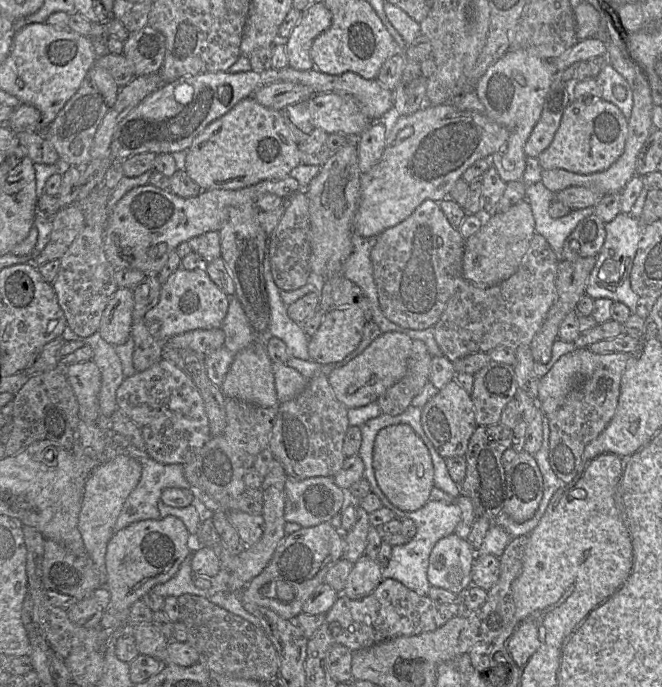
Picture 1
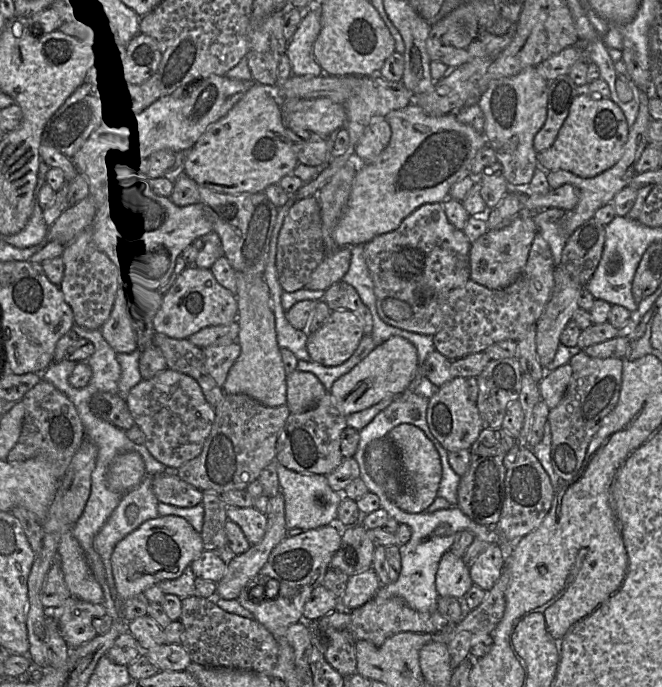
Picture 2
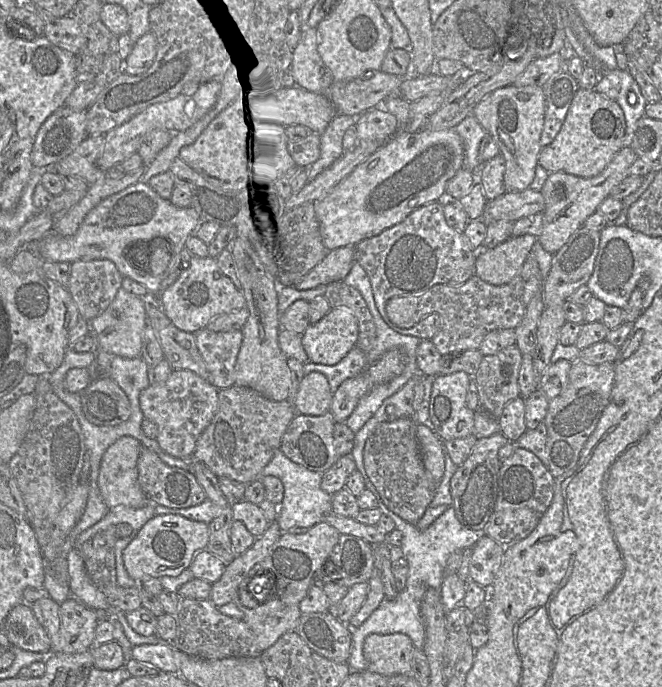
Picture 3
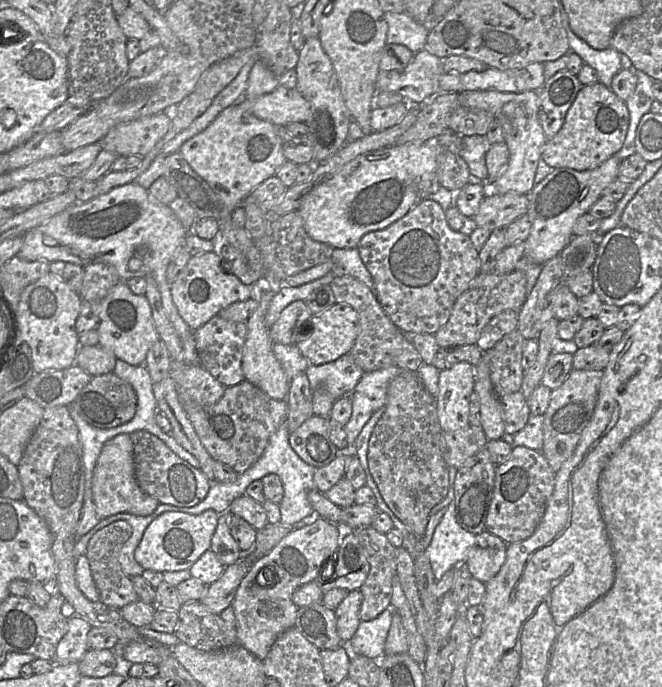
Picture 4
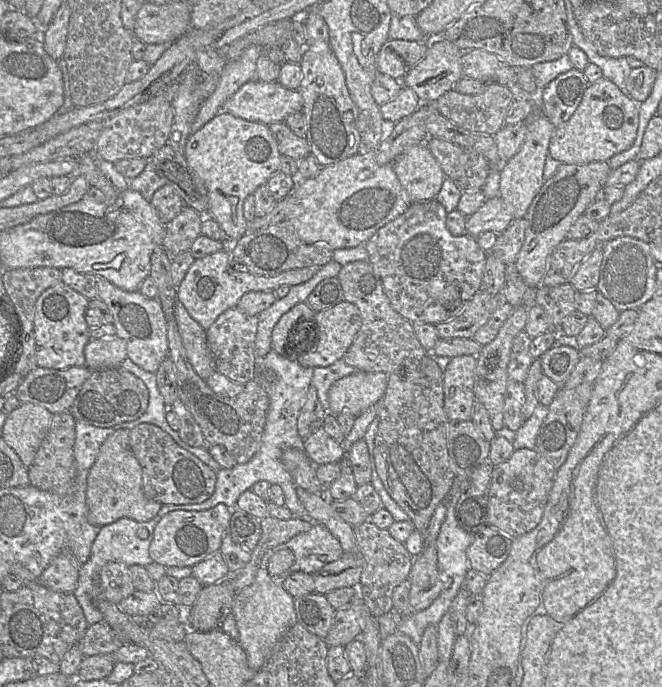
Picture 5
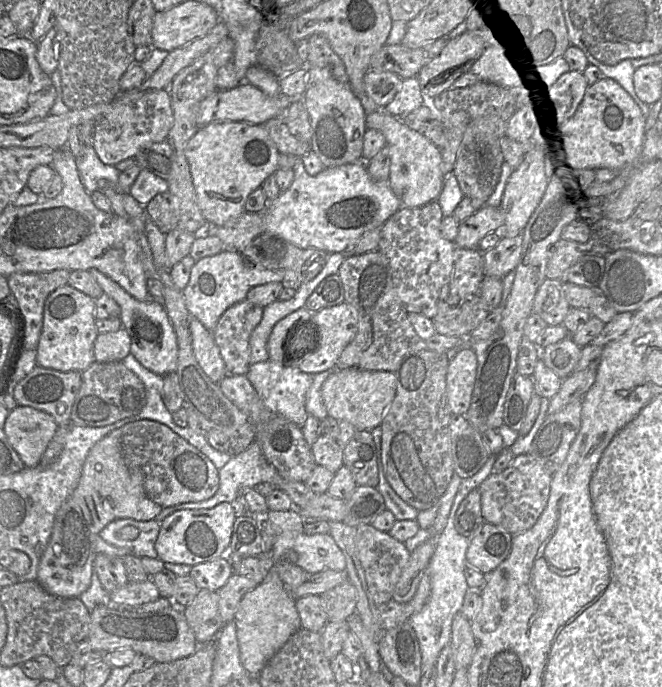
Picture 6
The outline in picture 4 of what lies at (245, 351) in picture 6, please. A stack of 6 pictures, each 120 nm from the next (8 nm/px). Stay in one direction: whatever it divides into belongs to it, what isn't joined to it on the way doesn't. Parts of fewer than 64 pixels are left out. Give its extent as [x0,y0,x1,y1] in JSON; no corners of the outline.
[194,315,247,388]

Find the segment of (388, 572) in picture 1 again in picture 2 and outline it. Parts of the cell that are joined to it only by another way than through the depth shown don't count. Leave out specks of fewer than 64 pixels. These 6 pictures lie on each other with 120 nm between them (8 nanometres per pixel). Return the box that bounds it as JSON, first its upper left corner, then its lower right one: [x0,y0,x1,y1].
[374,494,495,612]

